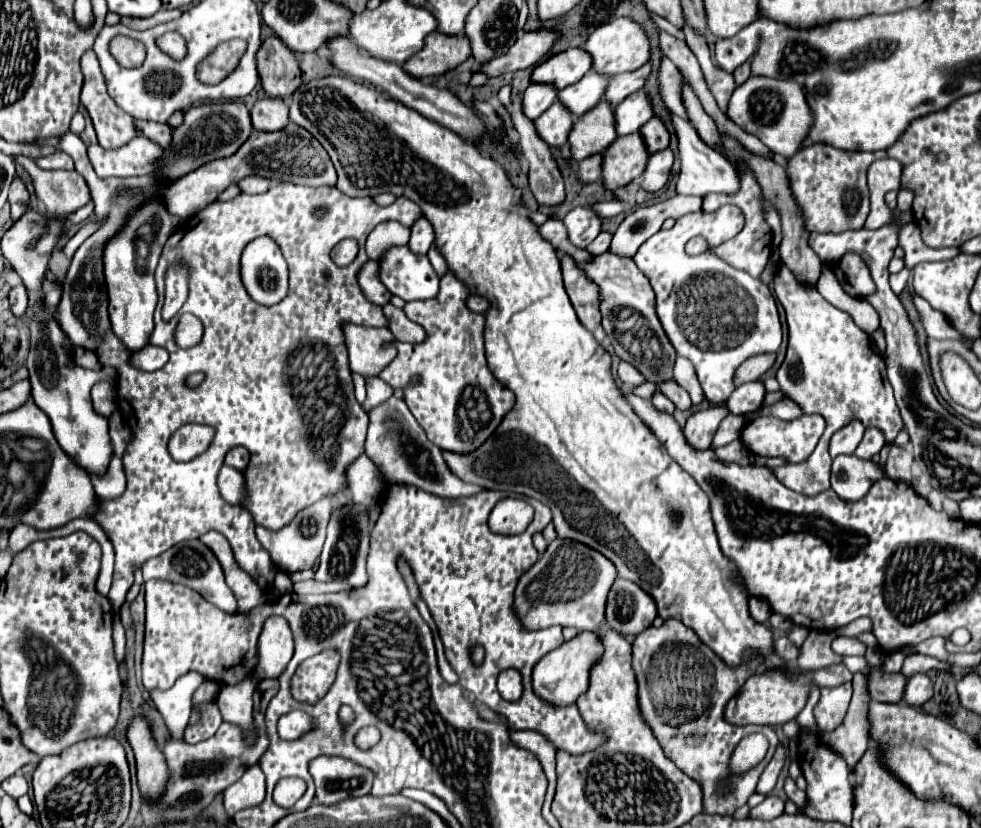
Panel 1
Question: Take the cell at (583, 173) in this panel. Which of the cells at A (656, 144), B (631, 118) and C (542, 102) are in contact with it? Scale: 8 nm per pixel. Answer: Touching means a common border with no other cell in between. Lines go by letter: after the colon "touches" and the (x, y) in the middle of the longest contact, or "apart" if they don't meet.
A: apart
B: apart
C: apart

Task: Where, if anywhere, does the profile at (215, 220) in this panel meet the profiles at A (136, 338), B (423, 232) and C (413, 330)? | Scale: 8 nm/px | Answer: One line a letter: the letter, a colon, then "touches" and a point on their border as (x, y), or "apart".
A: touches (156, 283)
B: touches (416, 220)
C: touches (384, 316)

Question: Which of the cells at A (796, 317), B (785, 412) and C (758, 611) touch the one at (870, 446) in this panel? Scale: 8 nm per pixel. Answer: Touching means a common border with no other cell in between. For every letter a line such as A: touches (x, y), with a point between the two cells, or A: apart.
A: touches (879, 430)
B: apart
C: apart

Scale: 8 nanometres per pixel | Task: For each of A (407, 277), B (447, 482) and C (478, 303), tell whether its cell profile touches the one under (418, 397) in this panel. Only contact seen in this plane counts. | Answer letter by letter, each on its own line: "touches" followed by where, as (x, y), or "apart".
A: touches (428, 299)
B: touches (421, 426)
C: touches (470, 308)

